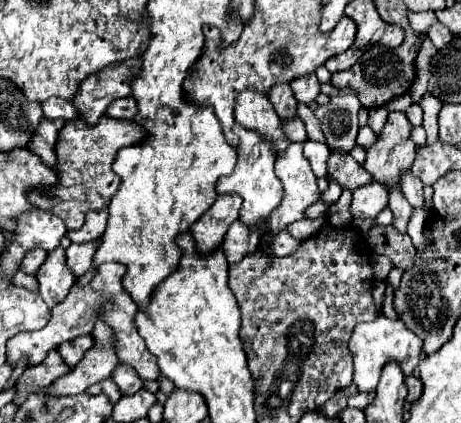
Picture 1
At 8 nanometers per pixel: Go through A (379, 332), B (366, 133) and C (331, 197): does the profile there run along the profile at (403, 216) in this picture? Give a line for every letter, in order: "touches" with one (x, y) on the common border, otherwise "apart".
A: apart
B: apart
C: apart

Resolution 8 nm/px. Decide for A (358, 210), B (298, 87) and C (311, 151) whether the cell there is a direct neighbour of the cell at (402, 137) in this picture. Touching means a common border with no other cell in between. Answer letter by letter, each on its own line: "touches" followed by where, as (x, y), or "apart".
A: touches (380, 181)
B: apart
C: apart

